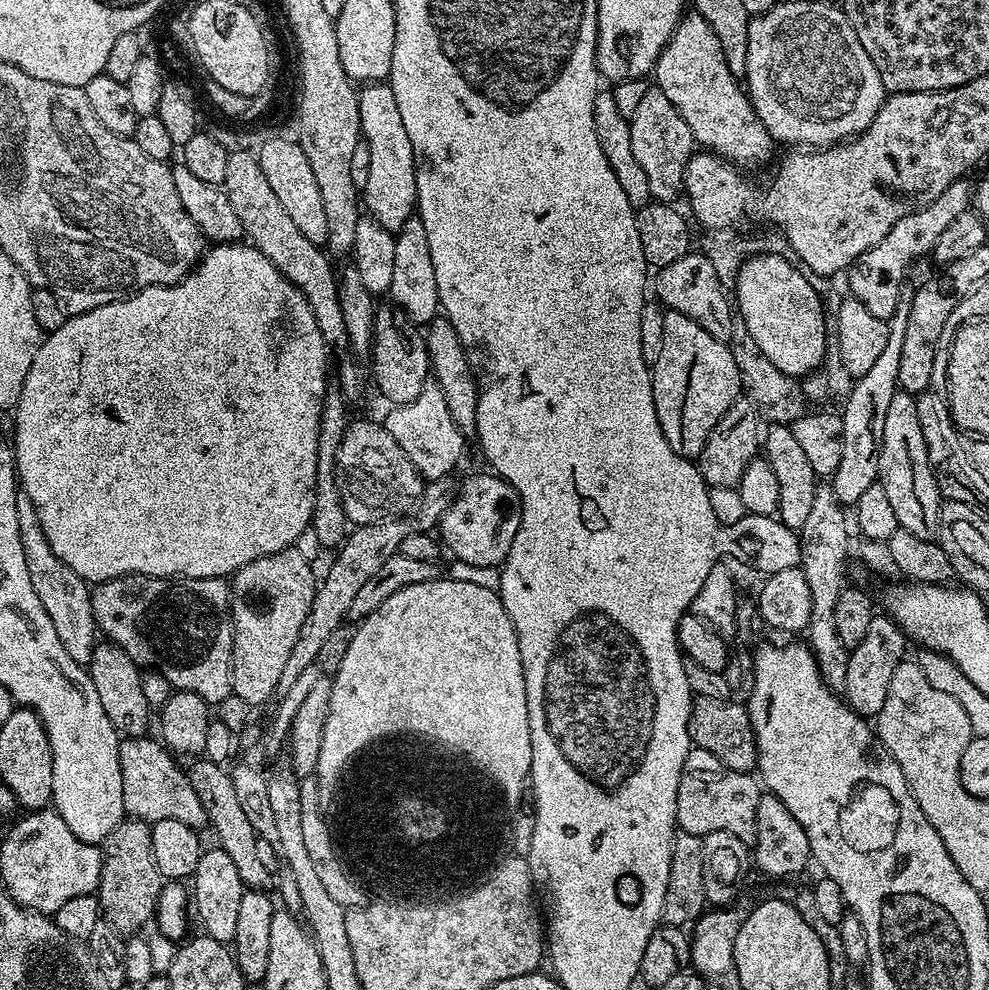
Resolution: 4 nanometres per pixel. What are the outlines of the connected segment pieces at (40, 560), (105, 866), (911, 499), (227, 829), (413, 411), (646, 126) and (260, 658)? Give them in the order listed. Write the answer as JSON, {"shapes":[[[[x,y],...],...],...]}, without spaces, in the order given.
{"shapes":[[[[17,491],[16,509],[18,534],[22,538],[22,554],[26,554],[26,570],[30,570],[30,582],[34,582],[34,594],[38,594],[46,614],[50,614],[50,622],[54,622],[54,631],[58,633],[62,646],[66,646],[66,654],[70,654],[74,662],[86,666],[92,661],[92,652],[98,643],[89,581],[74,574],[74,570],[70,570],[70,566],[66,566],[66,562],[58,558],[54,550],[50,550],[50,542],[46,542],[46,534],[42,534],[34,502],[30,502],[25,492]]],[[[124,818],[121,824],[113,823],[102,845],[102,874],[98,889],[100,910],[103,919],[121,934],[139,933],[140,927],[156,915],[162,877],[154,862],[151,833],[149,821]]],[[[897,390],[890,398],[886,422],[882,426],[882,450],[878,454],[878,482],[890,498],[890,507],[898,517],[900,527],[918,534],[923,540],[936,540],[940,535],[940,505],[942,497],[932,463],[918,423],[918,406],[913,393]]],[[[196,758],[187,765],[186,771],[190,778],[190,786],[194,786],[194,794],[204,804],[208,815],[208,824],[216,827],[220,835],[218,846],[230,854],[234,866],[238,866],[238,874],[242,874],[242,882],[248,890],[268,890],[274,884],[274,872],[269,865],[258,858],[258,833],[252,825],[252,816],[238,802],[238,794],[234,791],[231,771],[225,765],[216,764],[207,758]]],[[[434,382],[428,383],[414,398],[414,402],[398,404],[387,409],[389,412],[382,417],[384,429],[406,450],[410,462],[419,470],[425,481],[437,480],[439,476],[447,476],[452,467],[464,456],[465,433],[454,422],[450,414],[450,406],[446,406],[446,394]]],[[[649,86],[642,97],[642,103],[634,110],[629,119],[630,147],[634,150],[634,162],[642,166],[647,181],[650,182],[652,200],[662,204],[672,204],[676,199],[681,199],[684,192],[684,179],[686,166],[694,155],[697,147],[694,134],[690,126],[686,126],[686,118],[674,110],[674,102],[662,94],[662,90]]],[[[293,546],[284,548],[269,556],[260,556],[252,560],[245,568],[235,573],[232,589],[232,695],[242,698],[242,702],[253,706],[264,704],[272,695],[277,695],[282,678],[282,666],[290,658],[290,649],[298,639],[298,630],[306,614],[310,614],[310,602],[314,602],[318,576],[312,573],[314,564],[302,558]]]]}

